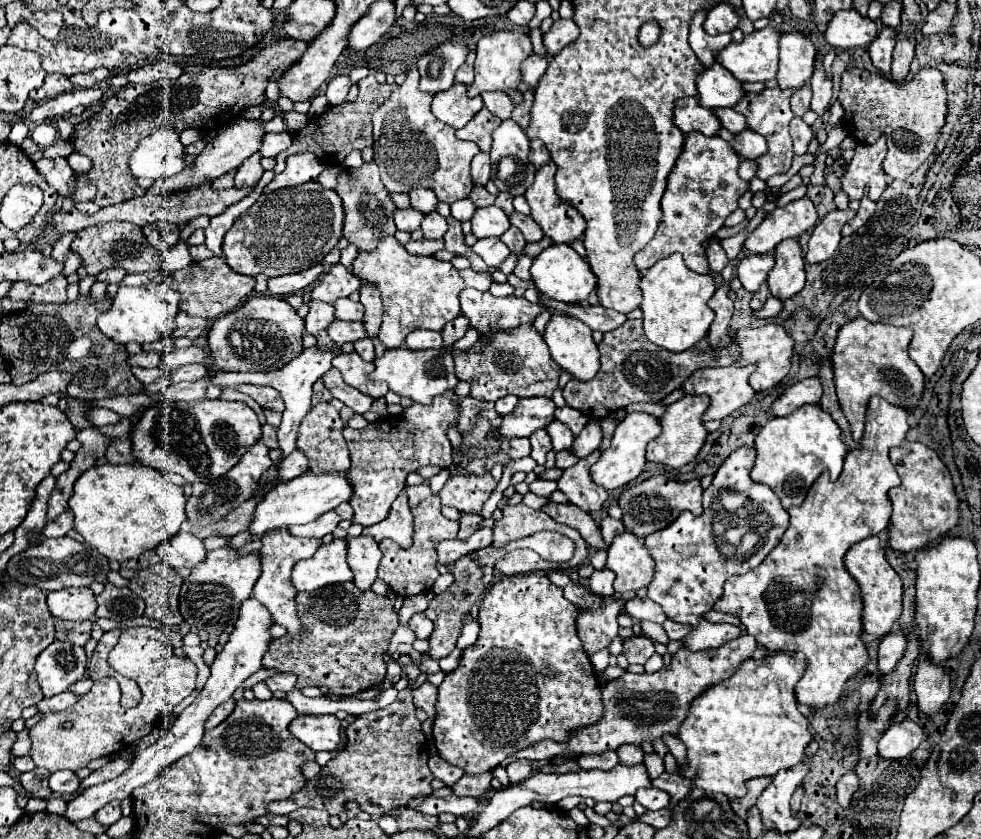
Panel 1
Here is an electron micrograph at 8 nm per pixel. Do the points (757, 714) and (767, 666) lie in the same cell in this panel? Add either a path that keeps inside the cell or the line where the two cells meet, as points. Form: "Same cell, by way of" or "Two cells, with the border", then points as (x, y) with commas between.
Same cell, by way of (761, 690)

